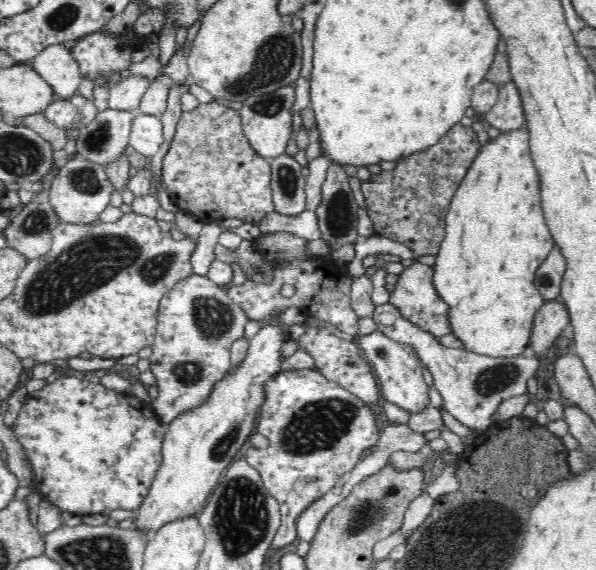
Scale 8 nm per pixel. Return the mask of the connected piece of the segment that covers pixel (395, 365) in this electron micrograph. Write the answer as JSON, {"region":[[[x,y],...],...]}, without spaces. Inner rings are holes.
{"region":[[[374,330],[370,334],[356,333],[355,343],[360,347],[361,354],[374,371],[382,397],[394,404],[398,404],[400,408],[408,410],[410,414],[418,414],[422,408],[432,406],[422,368],[417,363],[418,360],[403,349],[402,344],[388,338],[379,330]]]}

